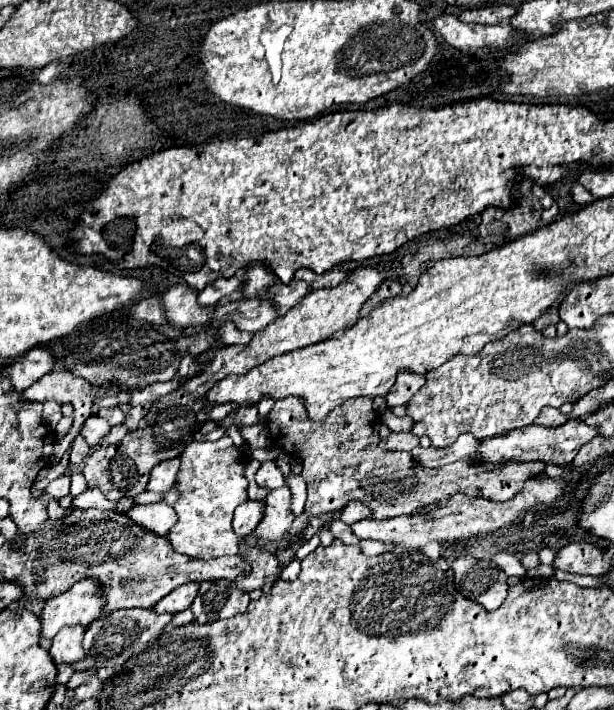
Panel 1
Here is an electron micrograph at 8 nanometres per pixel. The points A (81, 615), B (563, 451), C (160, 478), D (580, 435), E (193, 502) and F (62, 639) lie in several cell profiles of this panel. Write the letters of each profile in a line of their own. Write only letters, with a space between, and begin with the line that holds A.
A
B D
C
E
F

